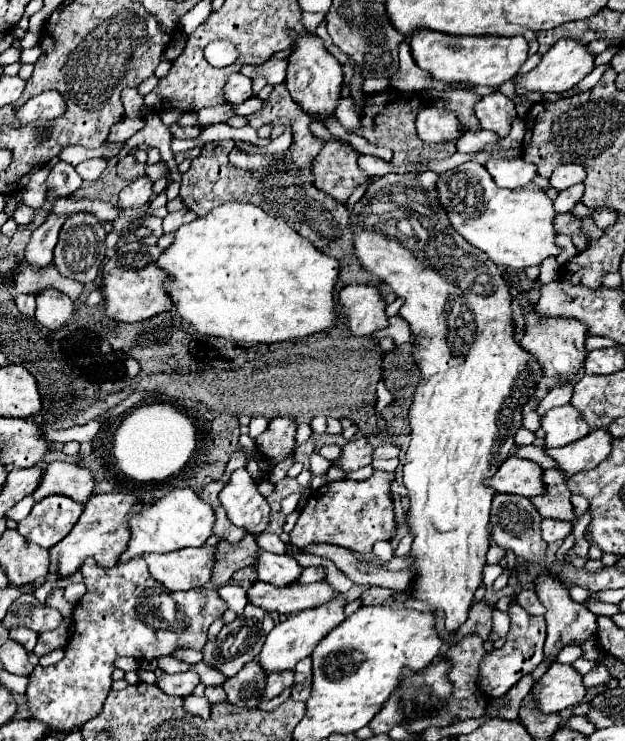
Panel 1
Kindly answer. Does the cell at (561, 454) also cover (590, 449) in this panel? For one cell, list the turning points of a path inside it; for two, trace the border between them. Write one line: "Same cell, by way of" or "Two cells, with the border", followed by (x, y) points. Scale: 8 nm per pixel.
Same cell, by way of (576, 457)

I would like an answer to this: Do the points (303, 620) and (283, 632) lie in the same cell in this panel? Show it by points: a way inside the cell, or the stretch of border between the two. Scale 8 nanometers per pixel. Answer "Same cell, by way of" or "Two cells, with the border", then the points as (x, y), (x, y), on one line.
Same cell, by way of (282, 629)

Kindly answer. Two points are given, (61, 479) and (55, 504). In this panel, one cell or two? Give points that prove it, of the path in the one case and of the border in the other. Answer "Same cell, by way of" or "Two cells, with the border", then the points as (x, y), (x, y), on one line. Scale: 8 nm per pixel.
Two cells, with the border (37, 502), (43, 501), (46, 497), (50, 497), (50, 495), (63, 495), (84, 506)

